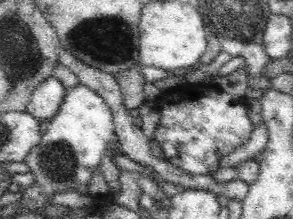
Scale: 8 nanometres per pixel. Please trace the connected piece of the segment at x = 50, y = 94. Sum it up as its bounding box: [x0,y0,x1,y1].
[25,76,68,119]

